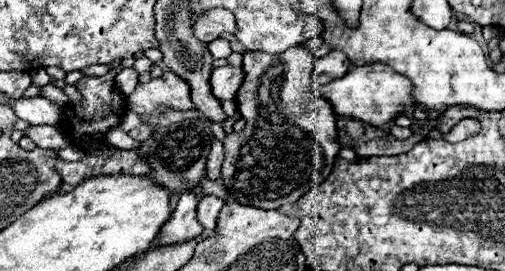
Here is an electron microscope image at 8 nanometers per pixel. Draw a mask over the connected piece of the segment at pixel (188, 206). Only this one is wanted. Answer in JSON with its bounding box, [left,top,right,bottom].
[160,191,204,245]

